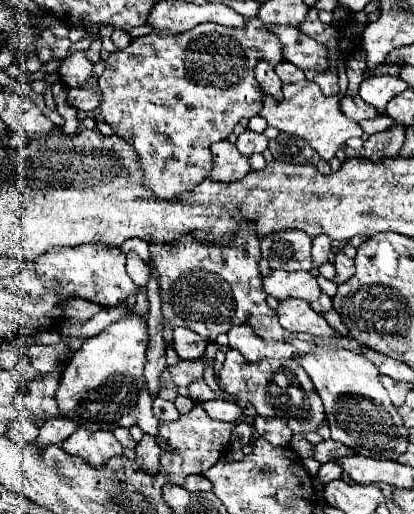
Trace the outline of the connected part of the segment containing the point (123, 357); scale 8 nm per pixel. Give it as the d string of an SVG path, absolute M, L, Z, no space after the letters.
M135 313L105 327L99 335L89 337L65 365L59 387L53 395L63 415L87 431L113 431L115 427L137 425L147 435L155 437L163 451L169 451L169 445L161 443L159 419L151 411L153 399L143 377L147 345L147 323Z

